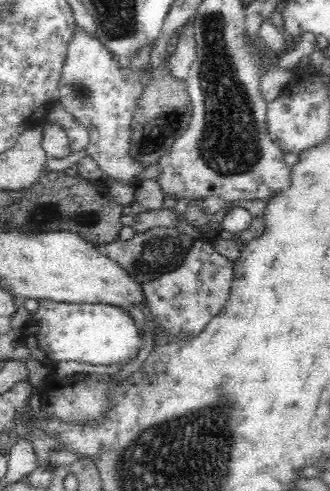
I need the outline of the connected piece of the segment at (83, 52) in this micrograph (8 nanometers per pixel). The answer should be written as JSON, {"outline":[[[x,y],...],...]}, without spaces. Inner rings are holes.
{"outline":[[[77,25],[67,46],[56,97],[66,113],[88,128],[88,155],[106,176],[126,185],[138,179],[145,168],[131,154],[132,119],[144,86],[141,73],[132,71],[132,67],[120,67],[114,54],[98,37]]]}

